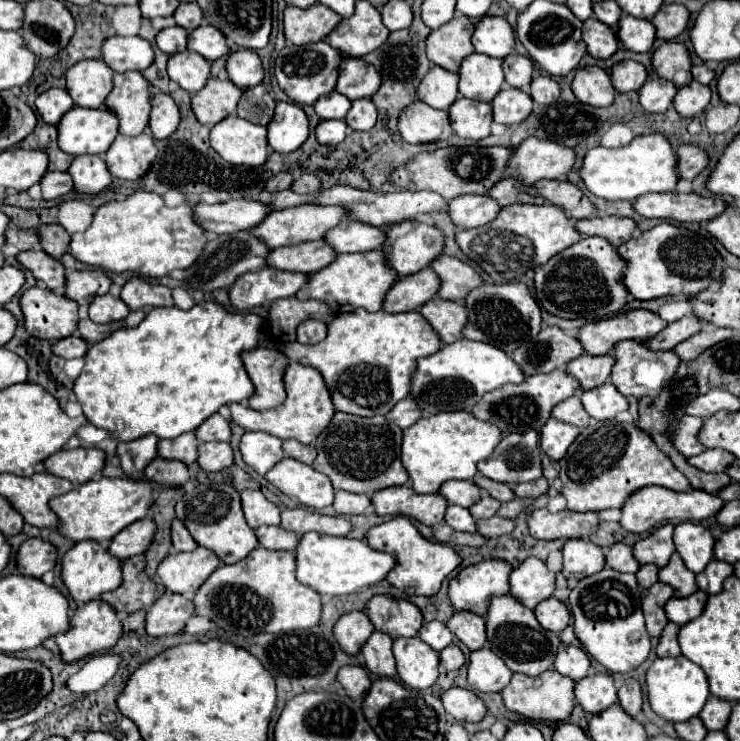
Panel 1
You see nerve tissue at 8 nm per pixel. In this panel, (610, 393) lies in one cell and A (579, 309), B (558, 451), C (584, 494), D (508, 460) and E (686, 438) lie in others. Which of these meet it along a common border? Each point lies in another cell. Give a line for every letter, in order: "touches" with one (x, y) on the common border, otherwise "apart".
A: apart
B: apart
C: touches (603, 419)
D: apart
E: apart

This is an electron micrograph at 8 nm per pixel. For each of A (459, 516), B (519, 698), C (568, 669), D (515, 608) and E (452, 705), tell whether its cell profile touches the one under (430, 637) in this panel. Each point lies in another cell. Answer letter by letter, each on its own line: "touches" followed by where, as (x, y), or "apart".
A: apart
B: apart
C: apart
D: apart
E: apart

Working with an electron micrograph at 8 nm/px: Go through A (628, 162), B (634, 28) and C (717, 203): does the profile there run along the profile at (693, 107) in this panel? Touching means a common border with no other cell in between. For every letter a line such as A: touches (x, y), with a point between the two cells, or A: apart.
A: apart
B: apart
C: apart

